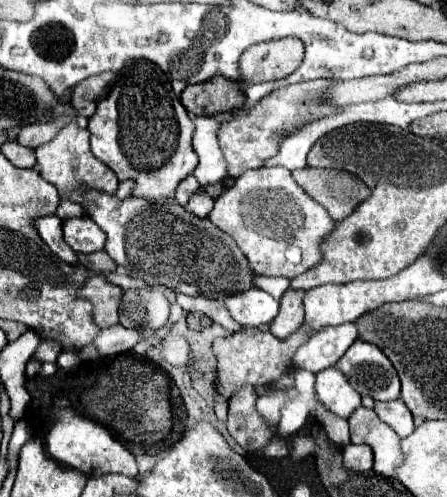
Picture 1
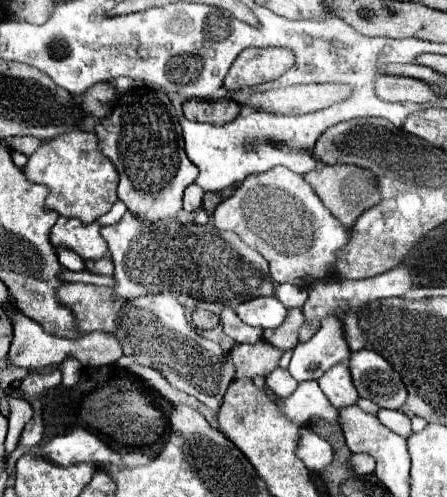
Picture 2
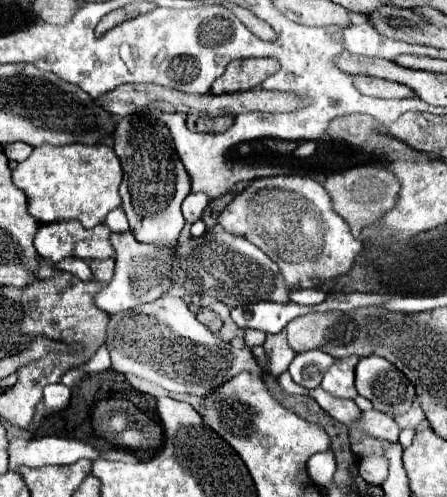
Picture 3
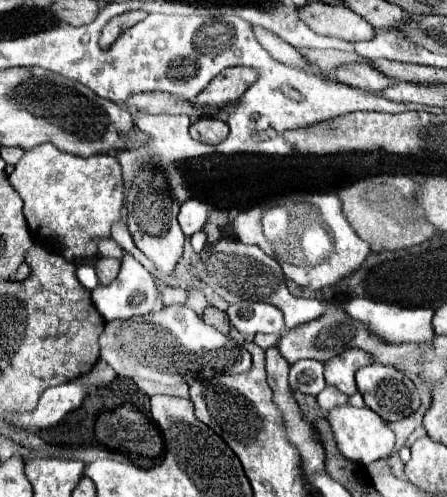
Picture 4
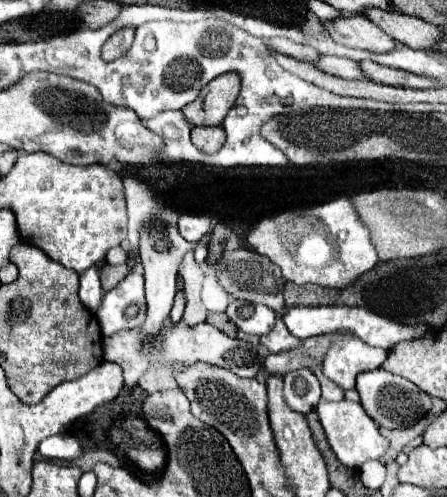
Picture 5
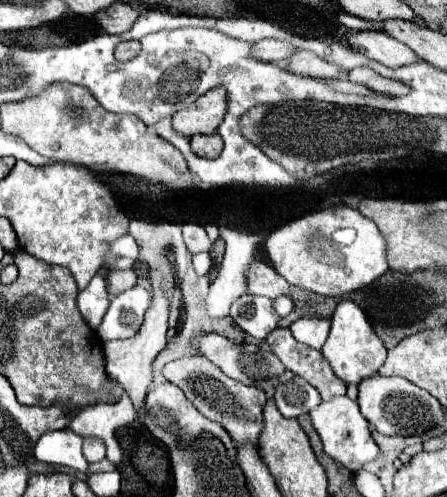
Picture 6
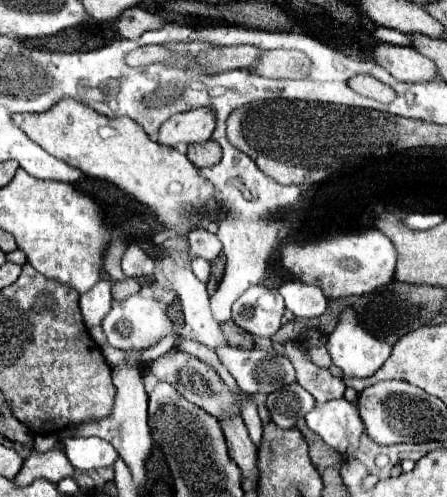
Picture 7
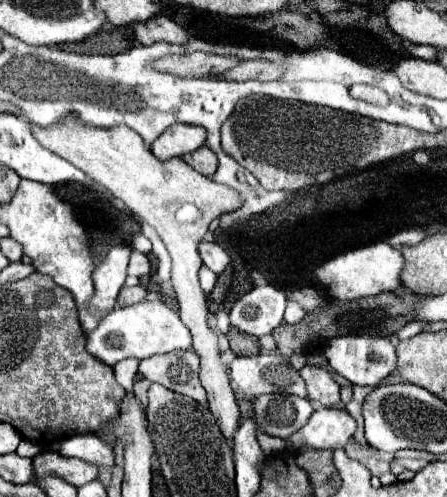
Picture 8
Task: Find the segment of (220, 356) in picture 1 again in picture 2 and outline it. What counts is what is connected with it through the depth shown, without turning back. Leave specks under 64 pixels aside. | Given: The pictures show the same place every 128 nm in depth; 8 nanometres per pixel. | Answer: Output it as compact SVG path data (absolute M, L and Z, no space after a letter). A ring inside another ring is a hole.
M266 340L256 344L234 344L228 352L230 360L236 366L234 378L254 378L254 376L268 376L272 370L278 368L278 362L284 352L272 348Z

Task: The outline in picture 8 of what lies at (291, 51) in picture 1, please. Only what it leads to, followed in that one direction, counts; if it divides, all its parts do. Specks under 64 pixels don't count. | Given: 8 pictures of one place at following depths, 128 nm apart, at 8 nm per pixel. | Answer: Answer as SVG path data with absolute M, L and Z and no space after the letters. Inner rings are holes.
M172 124L172 128L166 128L156 142L152 144L152 152L160 160L170 160L170 158L182 158L184 154L190 154L204 146L206 140L204 128L192 126L192 124Z

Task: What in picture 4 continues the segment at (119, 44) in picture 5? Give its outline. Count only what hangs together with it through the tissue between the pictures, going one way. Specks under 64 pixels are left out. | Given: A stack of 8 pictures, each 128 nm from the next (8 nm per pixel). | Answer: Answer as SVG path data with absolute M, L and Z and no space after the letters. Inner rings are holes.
M130 10L130 12L124 12L124 14L120 14L120 16L114 16L106 26L104 26L104 30L102 30L102 34L100 34L100 48L110 48L112 46L112 42L124 32L124 30L128 30L130 26L134 26L136 22L140 22L140 20L144 20L146 18L146 12L144 10Z

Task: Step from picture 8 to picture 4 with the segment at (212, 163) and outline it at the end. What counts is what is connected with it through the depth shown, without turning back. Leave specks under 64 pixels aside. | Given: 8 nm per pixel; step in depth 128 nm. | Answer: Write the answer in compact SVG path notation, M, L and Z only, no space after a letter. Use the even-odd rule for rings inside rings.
M204 116L204 118L198 118L194 124L190 124L190 136L206 144L218 144L228 136L228 124L222 120Z

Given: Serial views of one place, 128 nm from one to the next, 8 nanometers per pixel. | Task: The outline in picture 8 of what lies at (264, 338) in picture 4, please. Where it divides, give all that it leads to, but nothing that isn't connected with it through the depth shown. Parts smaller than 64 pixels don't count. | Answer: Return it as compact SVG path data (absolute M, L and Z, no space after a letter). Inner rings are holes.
M304 366L300 370L300 376L306 382L308 398L320 402L322 406L336 406L340 404L340 386L332 380L330 372L326 368L318 366Z

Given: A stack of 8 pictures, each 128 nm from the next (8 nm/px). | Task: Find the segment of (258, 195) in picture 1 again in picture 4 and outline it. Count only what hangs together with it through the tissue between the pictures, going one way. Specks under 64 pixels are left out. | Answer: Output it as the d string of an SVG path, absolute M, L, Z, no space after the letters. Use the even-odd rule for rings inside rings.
M302 192L284 194L280 202L238 212L232 220L232 228L242 244L260 246L268 256L280 262L288 280L308 288L324 288L340 282L344 276L358 270L370 254L370 246L356 236L342 214L338 196L332 192L306 192L304 196Z

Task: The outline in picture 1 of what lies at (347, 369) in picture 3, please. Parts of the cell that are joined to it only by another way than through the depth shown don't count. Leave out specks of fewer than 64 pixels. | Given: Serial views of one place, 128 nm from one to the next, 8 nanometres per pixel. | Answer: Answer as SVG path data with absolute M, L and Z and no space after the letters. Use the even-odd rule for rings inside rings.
M326 368L316 374L316 394L322 404L340 418L348 418L360 406L360 394L336 368Z

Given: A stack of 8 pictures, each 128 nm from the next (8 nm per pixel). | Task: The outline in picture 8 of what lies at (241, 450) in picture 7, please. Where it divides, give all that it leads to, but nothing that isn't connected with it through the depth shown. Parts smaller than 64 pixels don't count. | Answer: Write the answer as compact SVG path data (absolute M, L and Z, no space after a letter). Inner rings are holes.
M66 114L58 124L52 124L48 128L30 124L30 130L44 148L78 166L94 182L102 184L110 194L120 198L136 216L146 220L166 244L174 262L172 284L178 294L180 318L194 338L194 352L200 356L200 382L208 392L210 412L214 414L226 440L232 440L238 428L240 410L230 388L228 368L220 362L216 334L208 328L206 294L202 292L198 282L198 270L202 266L202 260L196 254L196 250L198 242L208 232L208 224L214 218L240 208L242 202L238 192L198 174L182 158L172 158L164 162L156 160L156 156L152 156L150 146L144 144L144 140L140 140L138 132L124 124L112 128L96 128L82 124L76 114Z

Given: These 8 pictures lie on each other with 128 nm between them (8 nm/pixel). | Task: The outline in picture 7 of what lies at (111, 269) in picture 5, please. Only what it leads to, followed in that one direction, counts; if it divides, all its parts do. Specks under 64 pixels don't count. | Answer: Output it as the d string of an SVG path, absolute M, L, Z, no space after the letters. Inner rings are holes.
M126 278L126 280L116 280L112 286L112 298L114 300L124 300L132 294L140 292L140 284L134 278Z

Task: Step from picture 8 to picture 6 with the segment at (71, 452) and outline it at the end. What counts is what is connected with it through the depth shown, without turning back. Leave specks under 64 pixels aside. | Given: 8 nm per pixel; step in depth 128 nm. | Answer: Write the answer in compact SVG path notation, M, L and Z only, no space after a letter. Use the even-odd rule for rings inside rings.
M84 438L82 450L84 450L84 458L88 462L100 462L106 456L106 446L100 438Z

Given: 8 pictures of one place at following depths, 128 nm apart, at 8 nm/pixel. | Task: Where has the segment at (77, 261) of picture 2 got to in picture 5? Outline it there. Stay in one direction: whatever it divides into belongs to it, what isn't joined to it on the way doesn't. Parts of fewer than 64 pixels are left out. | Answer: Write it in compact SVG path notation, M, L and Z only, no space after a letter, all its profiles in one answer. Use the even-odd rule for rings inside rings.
M88 268L80 274L80 300L82 304L96 312L96 308L100 306L100 300L104 296L104 290L100 286L100 278L98 278L98 270L96 268Z

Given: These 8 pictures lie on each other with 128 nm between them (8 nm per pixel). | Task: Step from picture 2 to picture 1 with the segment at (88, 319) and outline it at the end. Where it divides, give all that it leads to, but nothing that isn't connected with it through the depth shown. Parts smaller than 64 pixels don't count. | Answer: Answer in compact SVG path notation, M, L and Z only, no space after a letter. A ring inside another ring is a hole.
M94 274L80 290L80 296L94 304L94 322L100 328L110 328L118 324L120 294L122 288L110 284L104 274Z

